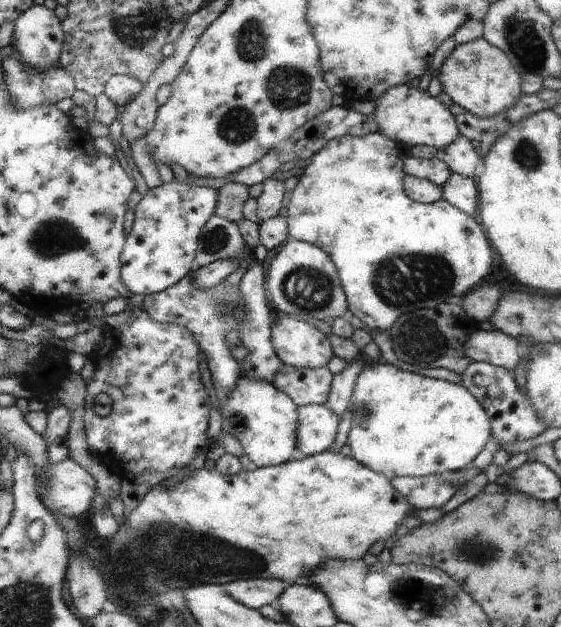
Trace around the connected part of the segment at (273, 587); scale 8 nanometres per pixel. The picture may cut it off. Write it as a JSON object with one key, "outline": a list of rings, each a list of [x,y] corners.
{"outline":[[[249,579],[238,580],[224,585],[226,593],[234,599],[250,606],[252,609],[260,609],[264,605],[272,606],[273,603],[290,587],[294,582],[282,580]]]}

